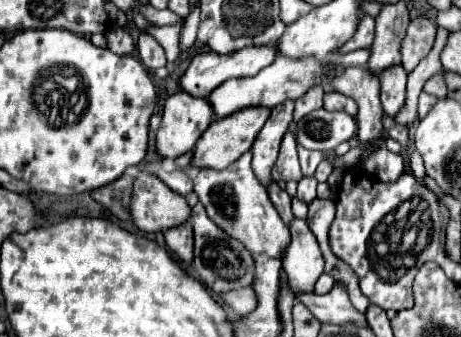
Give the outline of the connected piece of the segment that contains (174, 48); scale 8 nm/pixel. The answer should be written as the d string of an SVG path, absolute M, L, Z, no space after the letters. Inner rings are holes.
M183 22L177 26L161 26L161 28L149 28L149 34L163 46L167 60L175 62L179 56L179 30Z

